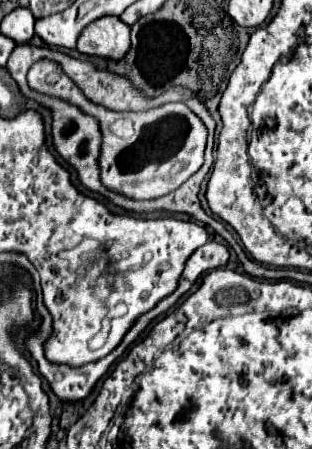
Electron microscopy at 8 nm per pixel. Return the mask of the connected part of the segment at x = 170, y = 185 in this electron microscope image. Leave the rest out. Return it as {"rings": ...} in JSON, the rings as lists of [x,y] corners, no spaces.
{"rings":[[[55,60],[35,62],[27,74],[27,82],[33,90],[59,96],[79,106],[83,112],[99,118],[103,130],[103,154],[99,158],[103,184],[129,198],[147,200],[169,194],[203,164],[207,128],[201,118],[193,114],[183,102],[169,102],[141,112],[109,110],[85,98],[79,86],[59,68]]]}

